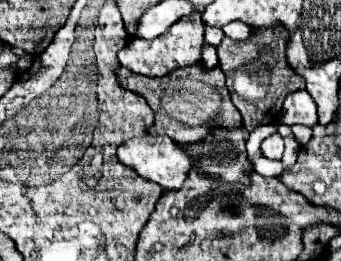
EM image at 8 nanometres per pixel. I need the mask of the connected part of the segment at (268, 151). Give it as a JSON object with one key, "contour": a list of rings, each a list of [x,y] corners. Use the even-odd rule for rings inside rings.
{"contour":[[[273,133],[273,135],[269,135],[267,139],[263,139],[263,143],[261,143],[261,153],[263,153],[263,157],[267,157],[267,159],[281,161],[281,157],[283,157],[283,137],[281,137],[279,133]]]}

